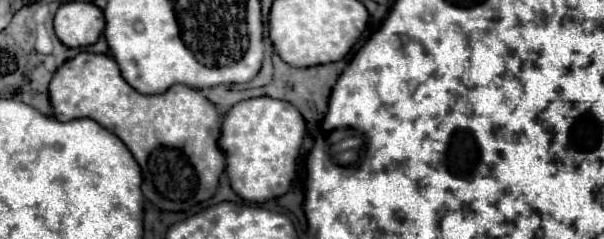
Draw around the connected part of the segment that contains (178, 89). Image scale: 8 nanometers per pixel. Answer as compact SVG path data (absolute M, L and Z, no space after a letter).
M80 52L78 56L64 62L56 70L50 82L50 104L54 108L54 116L60 122L70 122L76 118L92 118L100 126L114 132L128 146L128 150L140 164L144 178L142 192L146 200L150 200L154 206L168 212L186 212L196 204L214 196L218 178L224 170L224 154L216 148L216 140L220 136L220 116L214 104L206 100L198 90L188 88L184 84L176 84L166 94L142 96L126 84L112 56Z

